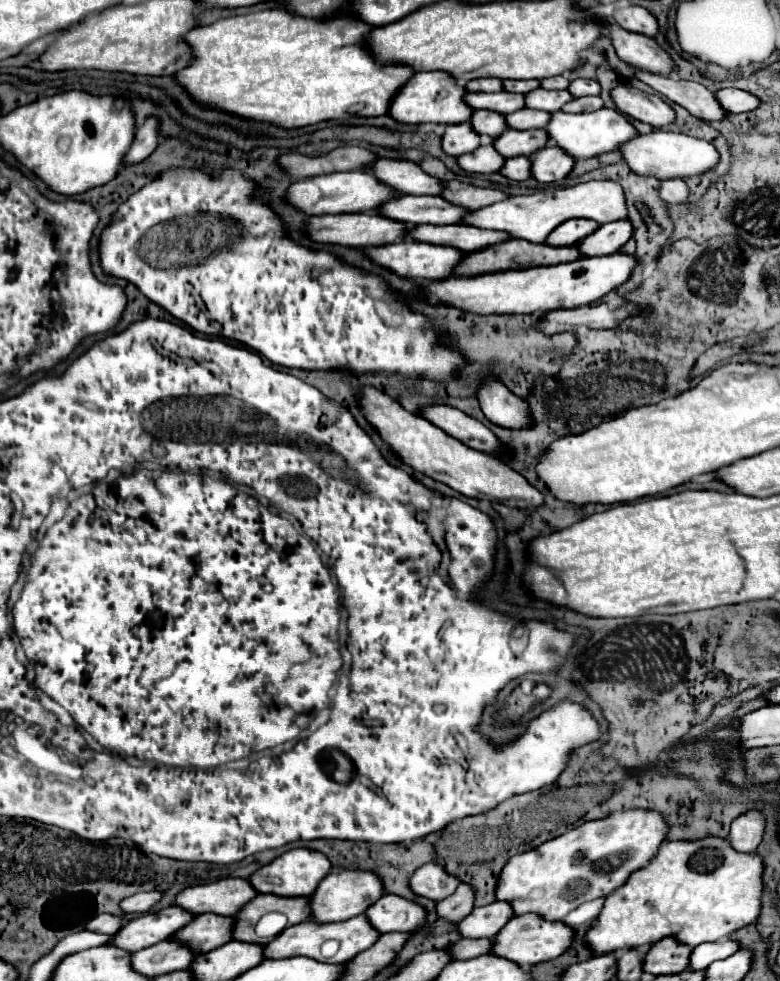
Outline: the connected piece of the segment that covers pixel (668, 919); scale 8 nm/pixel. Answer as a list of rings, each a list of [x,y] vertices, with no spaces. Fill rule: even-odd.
[[[706,836],[704,840],[676,840],[658,850],[658,856],[642,870],[634,872],[630,880],[606,896],[604,908],[596,924],[588,930],[586,942],[596,954],[608,954],[620,948],[640,948],[654,944],[662,936],[674,936],[676,940],[698,946],[702,942],[714,942],[758,920],[762,910],[764,892],[764,858],[758,852],[738,852],[732,848],[730,838]]]

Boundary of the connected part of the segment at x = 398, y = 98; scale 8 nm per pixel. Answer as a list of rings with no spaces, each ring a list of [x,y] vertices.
[[[418,72],[412,76],[404,88],[394,96],[390,104],[390,116],[404,124],[426,124],[426,122],[440,122],[440,124],[460,124],[468,122],[474,108],[470,108],[464,100],[466,88],[460,86],[454,76],[448,72]]]

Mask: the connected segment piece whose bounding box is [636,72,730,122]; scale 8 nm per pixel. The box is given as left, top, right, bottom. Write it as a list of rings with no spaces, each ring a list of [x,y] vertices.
[[[636,72],[636,74],[642,82],[652,86],[656,92],[664,94],[670,102],[684,106],[692,116],[700,120],[716,122],[730,116],[730,112],[726,112],[722,104],[718,104],[716,94],[698,82],[674,80],[668,76],[654,76],[650,72]]]

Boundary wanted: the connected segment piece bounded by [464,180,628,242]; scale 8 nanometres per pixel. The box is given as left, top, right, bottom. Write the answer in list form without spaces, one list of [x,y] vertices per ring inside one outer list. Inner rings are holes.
[[[590,180],[576,186],[534,192],[530,196],[510,196],[498,204],[490,204],[486,208],[472,212],[472,216],[466,216],[464,224],[490,228],[490,230],[504,230],[512,238],[544,242],[546,236],[556,226],[572,218],[592,218],[598,224],[606,224],[606,222],[622,220],[626,216],[628,216],[628,204],[626,204],[624,188],[614,180]]]

